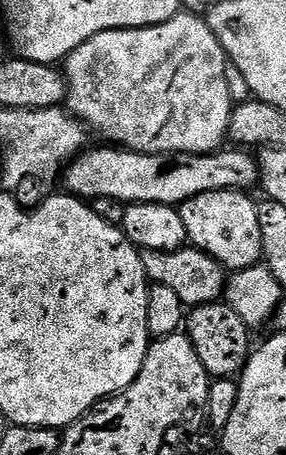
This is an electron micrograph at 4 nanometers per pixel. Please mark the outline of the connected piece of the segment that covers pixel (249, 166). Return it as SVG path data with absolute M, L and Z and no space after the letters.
M105 145L103 149L88 149L75 156L65 172L66 190L70 194L90 201L101 197L113 197L128 205L156 203L179 207L201 193L214 191L246 192L260 182L256 156L247 149L227 151L220 149L209 155L150 155L140 151L120 149Z

